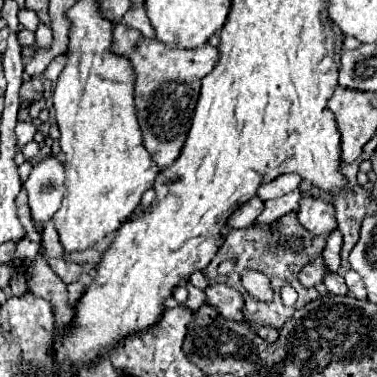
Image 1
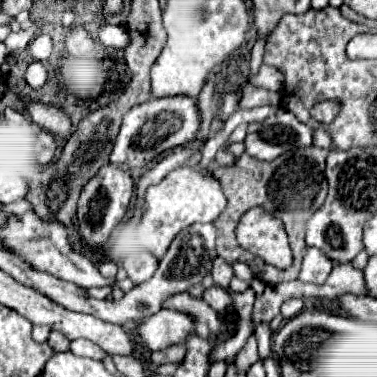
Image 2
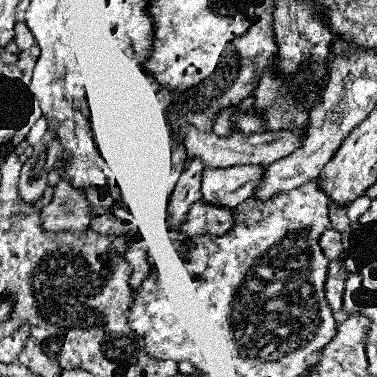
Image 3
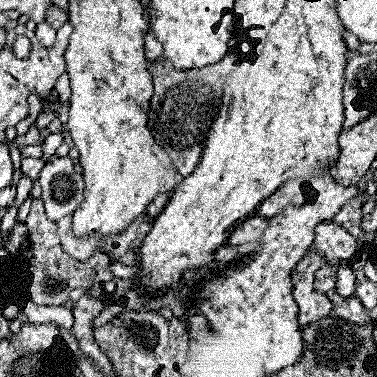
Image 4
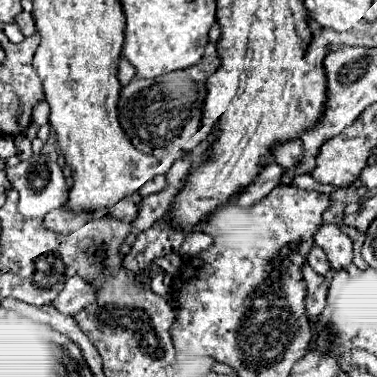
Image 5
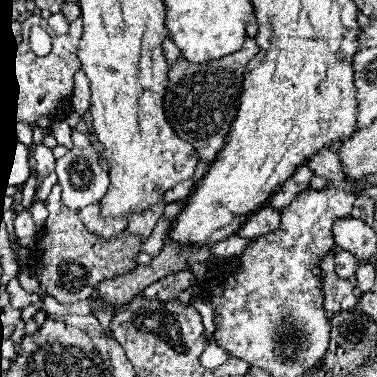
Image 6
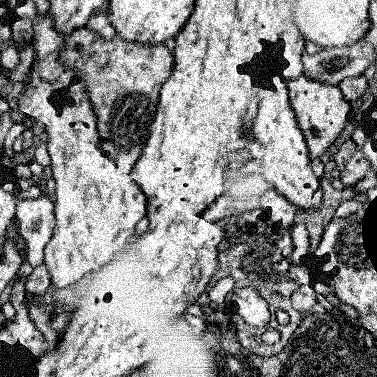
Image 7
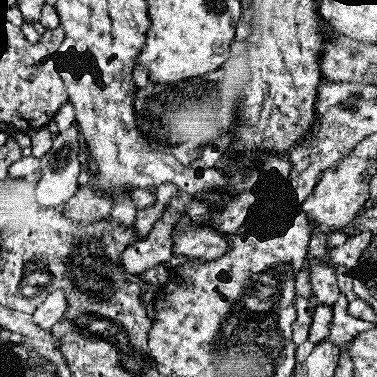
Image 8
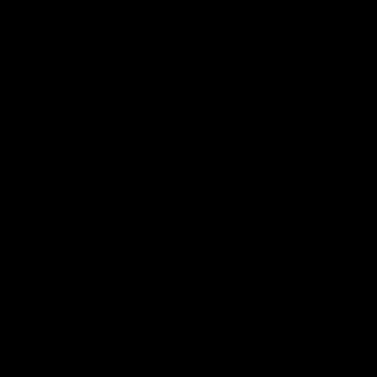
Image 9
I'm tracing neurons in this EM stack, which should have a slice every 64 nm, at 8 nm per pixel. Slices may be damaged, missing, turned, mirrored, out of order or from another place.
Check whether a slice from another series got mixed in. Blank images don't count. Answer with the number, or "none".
2

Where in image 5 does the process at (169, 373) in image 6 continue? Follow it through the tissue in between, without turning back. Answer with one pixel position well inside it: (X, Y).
(131, 325)

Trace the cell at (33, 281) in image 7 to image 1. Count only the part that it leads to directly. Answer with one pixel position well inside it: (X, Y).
(52, 248)

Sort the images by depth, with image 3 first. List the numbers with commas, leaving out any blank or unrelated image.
3, 8, 5, 6, 4, 1, 7

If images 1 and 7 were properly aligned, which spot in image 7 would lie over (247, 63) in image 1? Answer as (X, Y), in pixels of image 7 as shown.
(206, 67)

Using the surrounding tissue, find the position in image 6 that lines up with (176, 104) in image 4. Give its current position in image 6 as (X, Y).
(194, 93)

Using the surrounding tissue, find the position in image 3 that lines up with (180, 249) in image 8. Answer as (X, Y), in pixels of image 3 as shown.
(196, 221)

